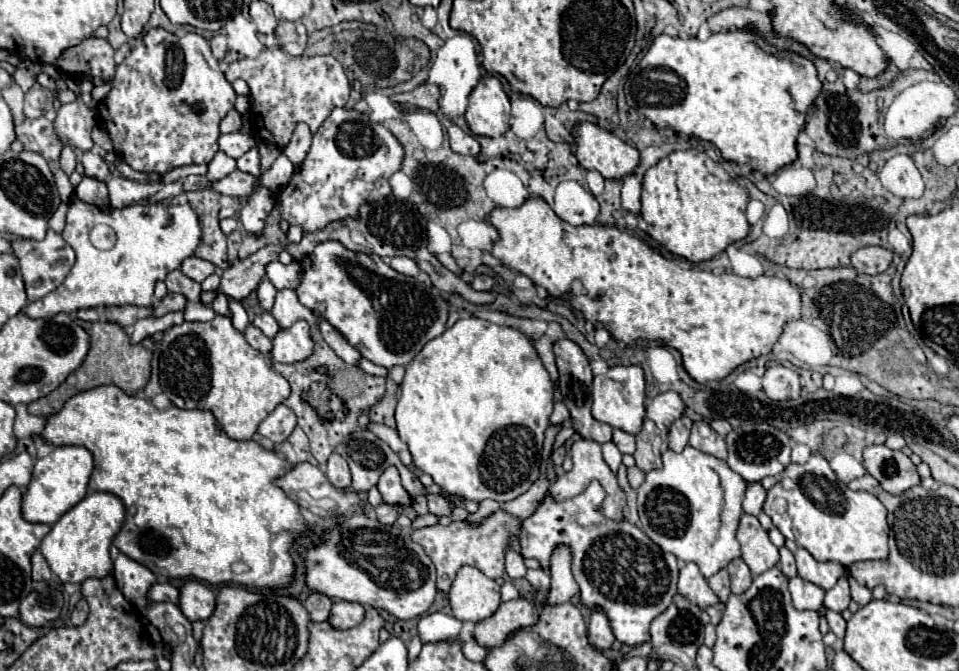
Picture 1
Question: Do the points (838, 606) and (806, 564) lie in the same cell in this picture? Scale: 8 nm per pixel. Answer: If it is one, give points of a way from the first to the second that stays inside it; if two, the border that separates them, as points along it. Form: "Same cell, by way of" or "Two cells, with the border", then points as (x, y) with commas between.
Two cells, with the border (826, 591), (833, 588), (833, 586), (835, 586), (835, 584), (837, 584), (837, 582), (842, 577), (845, 576)

